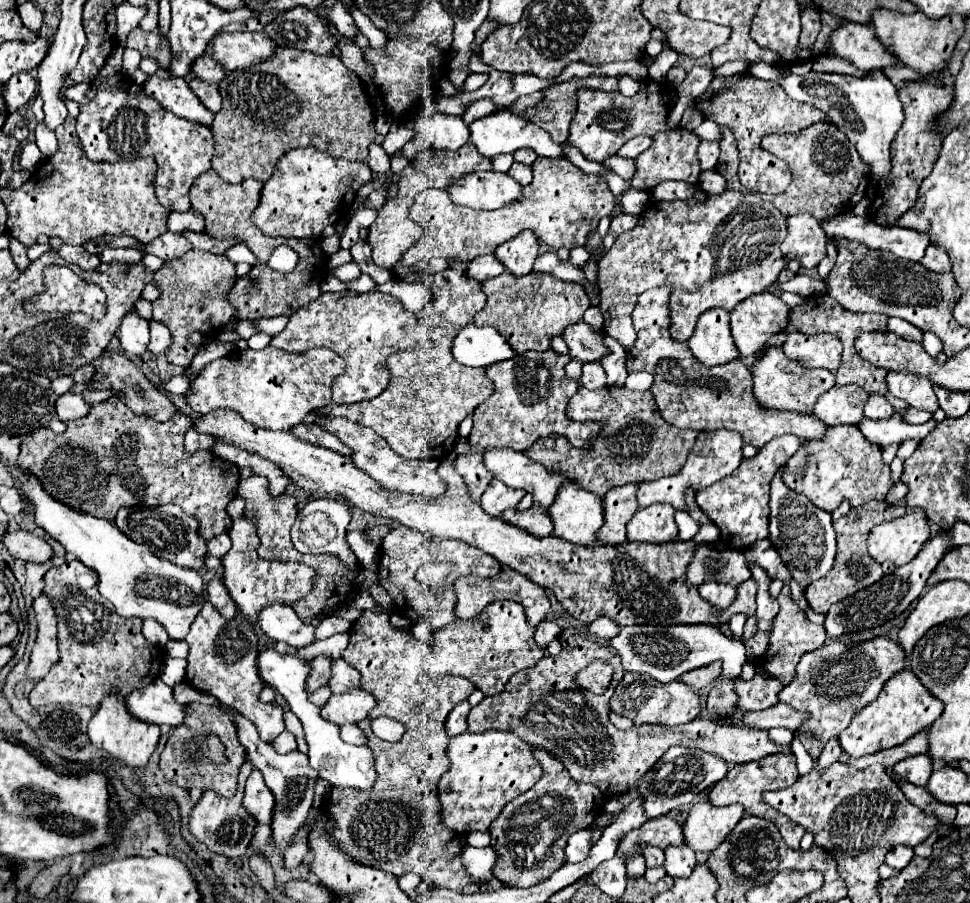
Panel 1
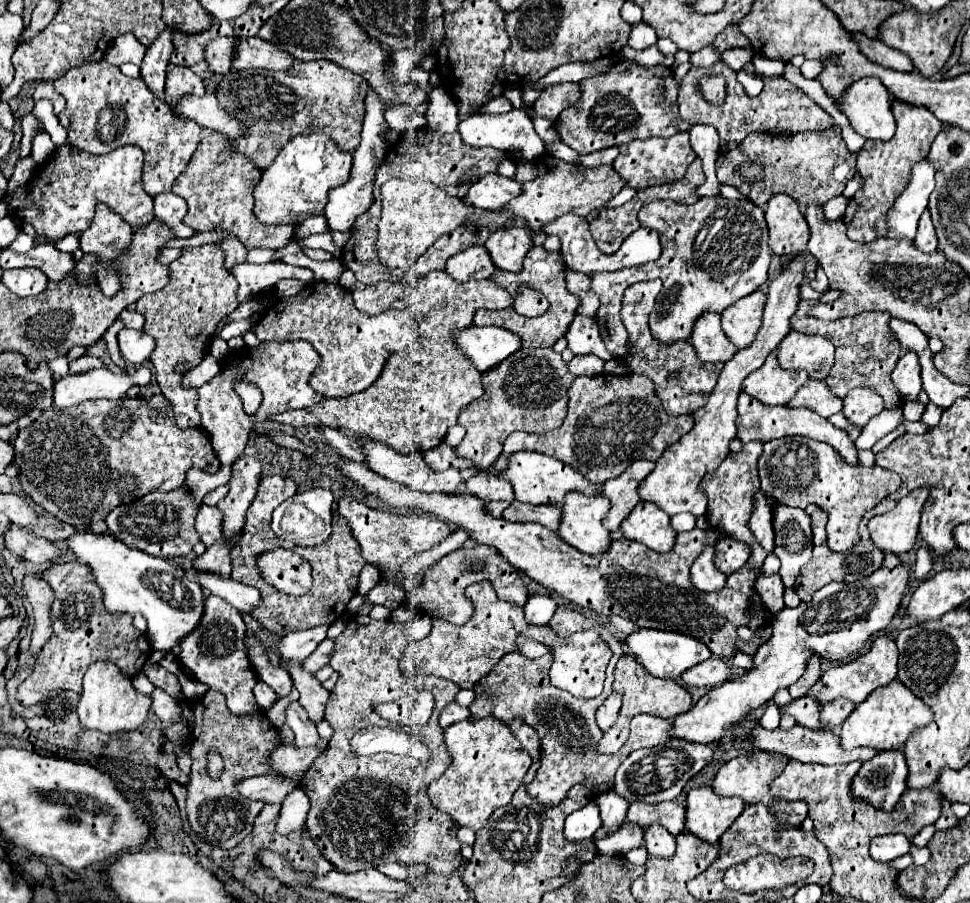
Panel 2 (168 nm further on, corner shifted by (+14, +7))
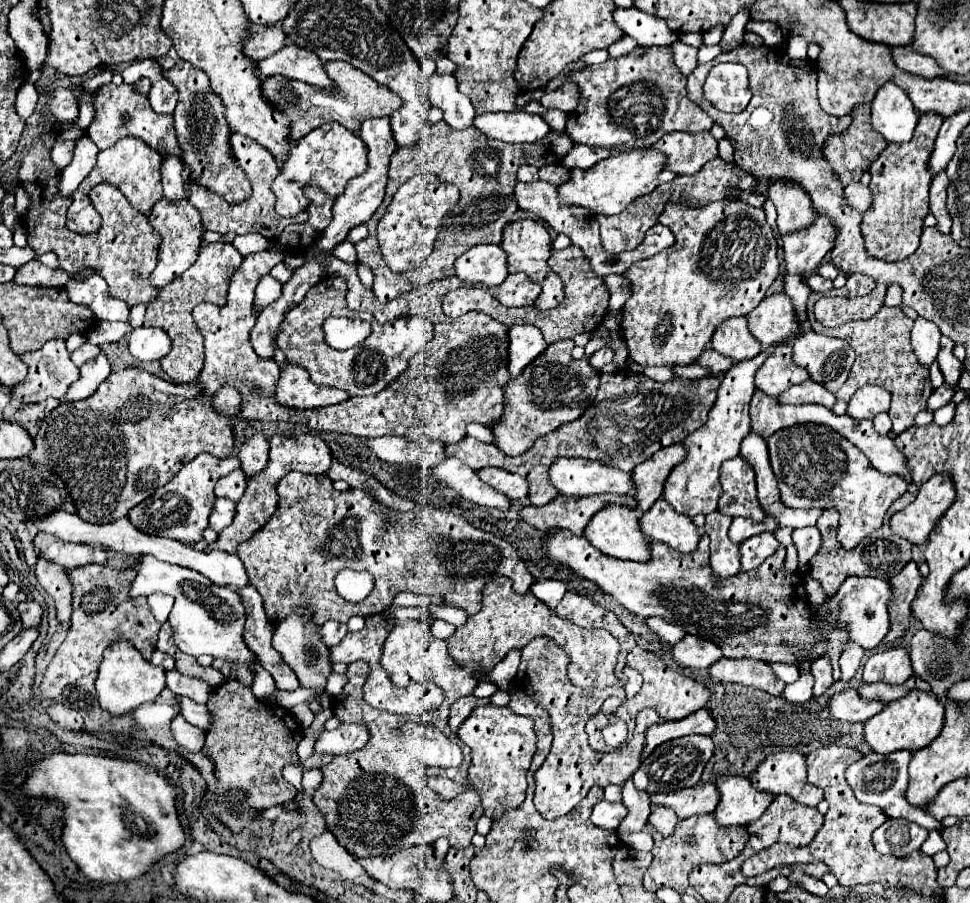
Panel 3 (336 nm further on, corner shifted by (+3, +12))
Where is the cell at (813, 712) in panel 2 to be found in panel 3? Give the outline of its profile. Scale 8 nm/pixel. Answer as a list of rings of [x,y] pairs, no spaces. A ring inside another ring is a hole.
[[[845,690],[829,696],[827,708],[835,720],[841,722],[865,722],[877,712],[881,712],[885,704],[877,700],[863,700],[855,690]]]

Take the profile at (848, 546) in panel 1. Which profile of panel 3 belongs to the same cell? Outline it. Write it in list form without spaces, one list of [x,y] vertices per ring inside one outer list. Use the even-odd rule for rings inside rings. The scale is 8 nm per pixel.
[[[905,492],[899,500],[895,500],[887,514],[885,514],[885,520],[883,520],[883,526],[873,532],[873,536],[865,538],[861,544],[857,544],[853,550],[843,550],[841,544],[835,540],[835,530],[837,530],[837,510],[833,508],[827,508],[823,510],[823,514],[819,516],[817,520],[817,528],[823,536],[823,544],[819,548],[819,552],[813,556],[813,560],[809,562],[809,576],[813,580],[817,580],[825,594],[831,596],[833,592],[837,592],[839,584],[847,578],[847,576],[873,576],[873,578],[893,578],[897,576],[897,572],[901,572],[901,568],[911,560],[911,544],[899,536],[895,536],[891,530],[889,530],[889,518],[897,512],[897,510],[903,510],[907,504],[911,504],[915,500],[915,494],[911,492]]]

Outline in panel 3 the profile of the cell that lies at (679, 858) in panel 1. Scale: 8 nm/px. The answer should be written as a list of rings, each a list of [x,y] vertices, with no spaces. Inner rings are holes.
[[[653,806],[651,810],[651,816],[649,816],[649,824],[661,834],[661,836],[671,836],[675,832],[675,826],[677,826],[677,816],[675,812],[671,812],[669,808],[663,808],[663,806]]]

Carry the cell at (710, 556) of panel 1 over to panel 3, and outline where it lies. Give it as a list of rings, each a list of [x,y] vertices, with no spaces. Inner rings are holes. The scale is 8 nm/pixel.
[[[763,532],[757,536],[751,536],[739,544],[741,552],[741,570],[753,570],[757,568],[765,558],[769,558],[777,550],[779,542],[771,532]]]

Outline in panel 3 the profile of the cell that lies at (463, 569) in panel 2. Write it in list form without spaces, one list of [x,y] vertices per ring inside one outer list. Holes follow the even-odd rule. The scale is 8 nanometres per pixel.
[[[289,472],[287,476],[283,476],[279,480],[277,494],[279,502],[275,514],[261,530],[239,544],[237,550],[237,556],[245,564],[251,584],[263,596],[267,618],[273,624],[279,624],[285,616],[295,614],[295,610],[299,608],[311,608],[311,620],[317,626],[325,624],[327,620],[347,622],[351,616],[367,618],[371,614],[385,612],[385,608],[393,604],[395,594],[401,590],[427,594],[433,604],[461,608],[469,616],[473,616],[481,608],[483,584],[497,578],[499,574],[513,580],[513,590],[517,594],[527,594],[535,582],[535,578],[529,574],[523,560],[519,558],[517,550],[509,542],[471,526],[465,518],[451,512],[433,506],[423,506],[419,512],[407,514],[389,512],[385,506],[377,504],[377,500],[365,490],[337,492],[327,476],[313,476],[303,472]],[[343,568],[365,570],[373,574],[375,588],[363,602],[347,602],[335,590],[335,576]]]

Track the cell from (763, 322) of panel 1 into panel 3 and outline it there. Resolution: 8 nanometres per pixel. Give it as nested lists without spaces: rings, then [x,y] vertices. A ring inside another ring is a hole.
[[[773,292],[761,300],[761,304],[749,312],[747,324],[749,332],[763,344],[775,344],[789,340],[791,334],[799,334],[799,324],[795,320],[795,312],[791,300],[783,292]]]

